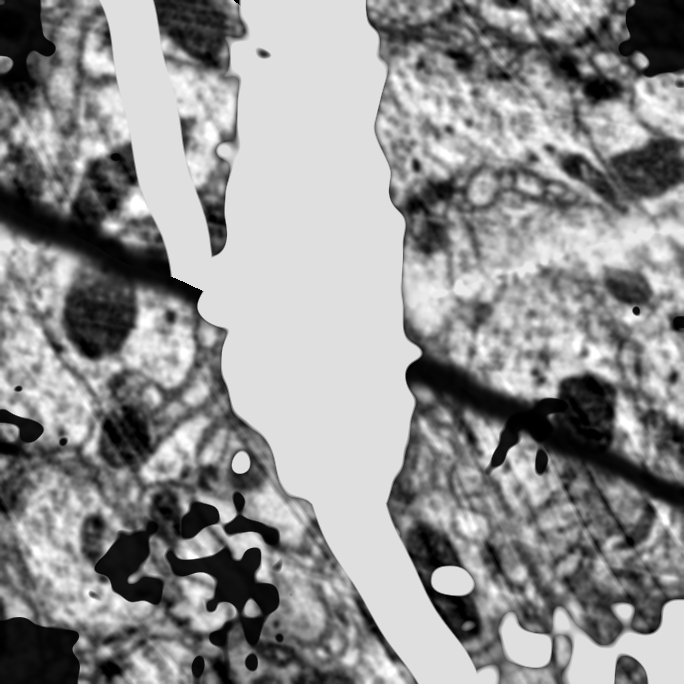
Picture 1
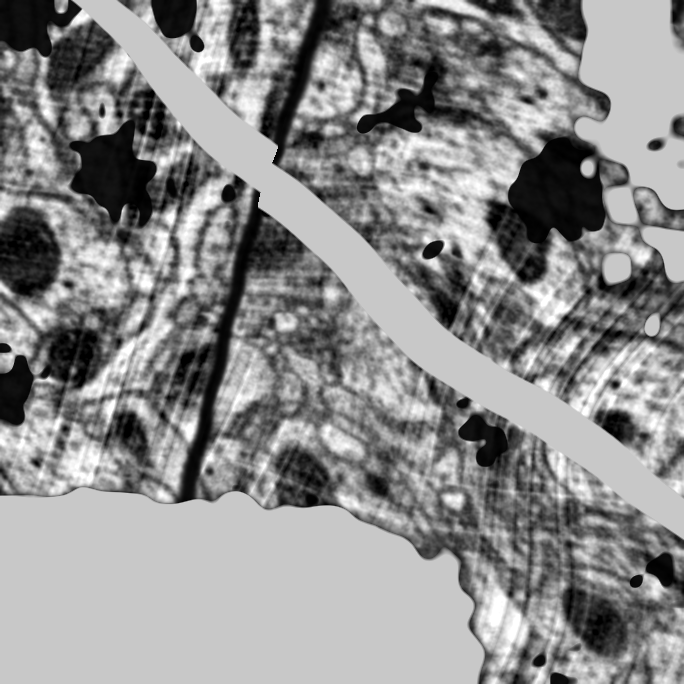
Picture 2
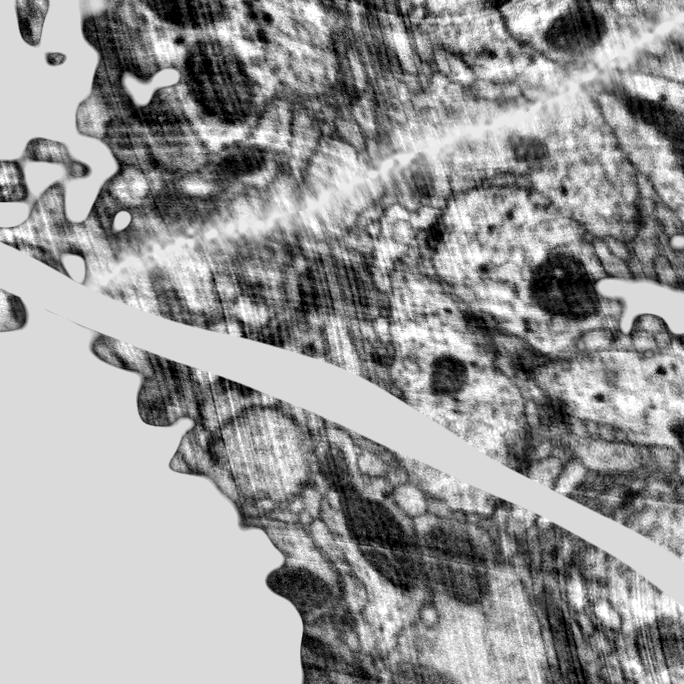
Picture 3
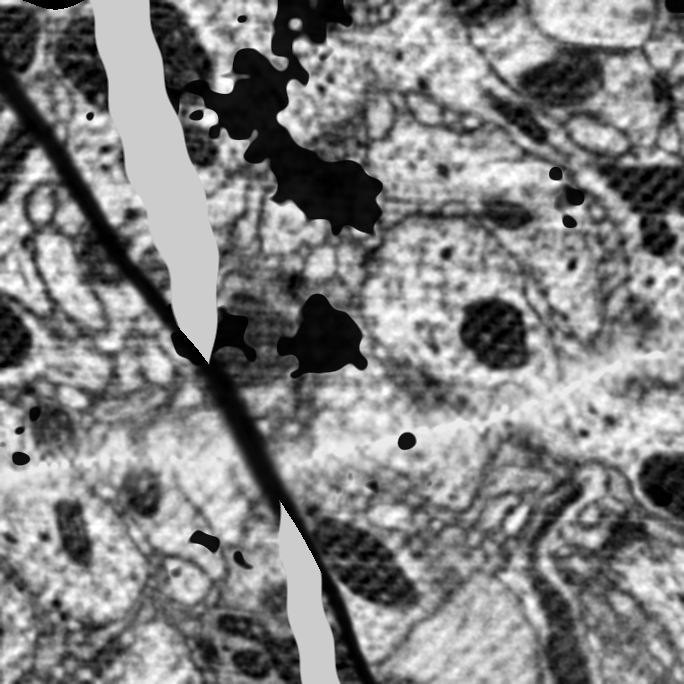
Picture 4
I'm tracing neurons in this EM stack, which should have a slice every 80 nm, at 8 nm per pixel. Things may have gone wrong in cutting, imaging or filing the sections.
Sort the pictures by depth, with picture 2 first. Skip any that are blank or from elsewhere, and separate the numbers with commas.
2, 1, 4, 3

